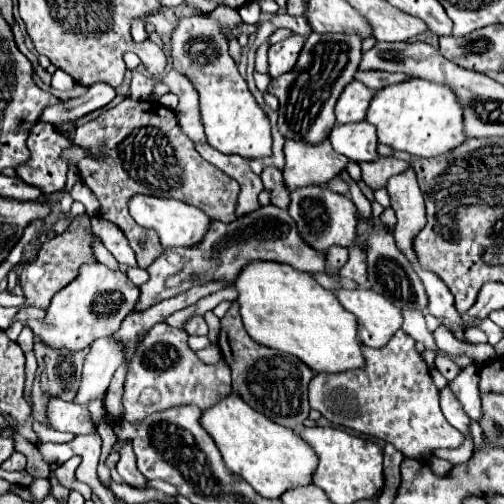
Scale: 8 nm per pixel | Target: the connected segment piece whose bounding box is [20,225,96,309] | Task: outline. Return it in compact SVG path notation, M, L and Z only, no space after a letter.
M76 225L70 231L48 239L40 247L40 251L36 253L34 261L26 263L22 273L20 273L20 287L22 287L24 299L26 299L24 305L20 305L20 307L42 307L42 309L46 309L50 299L60 289L64 289L64 285L68 285L76 279L80 265L96 261L94 251L92 251L92 243L94 243L94 233L92 233L90 225Z

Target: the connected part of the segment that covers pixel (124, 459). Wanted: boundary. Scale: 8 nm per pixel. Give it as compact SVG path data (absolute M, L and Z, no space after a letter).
M126 443L122 449L120 449L120 461L116 465L120 477L132 485L132 487L138 487L138 489L144 489L146 485L146 479L142 477L142 473L138 471L136 467L136 457L134 457L134 451L132 451L132 443Z

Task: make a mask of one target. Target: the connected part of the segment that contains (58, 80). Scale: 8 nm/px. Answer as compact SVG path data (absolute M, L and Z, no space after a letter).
M58 69L58 71L52 75L52 87L58 89L58 91L72 91L74 79L72 79L68 73L64 73L64 71Z

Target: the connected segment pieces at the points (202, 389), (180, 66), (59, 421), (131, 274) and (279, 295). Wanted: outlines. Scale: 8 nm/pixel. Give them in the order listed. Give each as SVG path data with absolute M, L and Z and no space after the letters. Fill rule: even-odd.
M166 323L154 325L146 339L138 345L136 353L128 361L128 373L124 381L124 419L142 421L144 417L178 405L198 405L208 409L220 403L230 393L230 369L222 359L216 365L202 363L186 343L188 335L182 329L174 329Z
M218 7L216 11L212 11L212 15L202 15L202 17L186 17L180 19L178 27L172 33L172 65L176 71L184 73L198 89L200 93L200 113L202 113L202 123L206 129L206 141L210 147L214 147L216 151L224 153L224 155L240 155L242 159L264 159L272 155L272 137L270 137L270 121L266 117L266 113L260 109L260 105L256 103L256 99L252 97L252 93L248 91L246 81L240 77L238 67L234 63L234 59L228 53L228 31L236 29L242 25L242 19L238 15L238 9L230 9L230 7ZM188 41L206 41L208 47L204 47L202 53L188 57Z
M58 397L48 401L48 421L52 429L68 431L74 435L86 435L96 431L96 425L92 423L90 411L86 407L60 401Z
M128 267L128 269L126 269L126 275L128 275L128 279L130 279L134 285L138 285L138 287L148 281L148 273L146 273L144 269L140 269L140 267Z
M254 261L242 269L234 287L238 289L244 329L256 343L298 357L314 373L344 373L364 367L356 317L336 301L332 291L318 285L312 275L290 265Z

